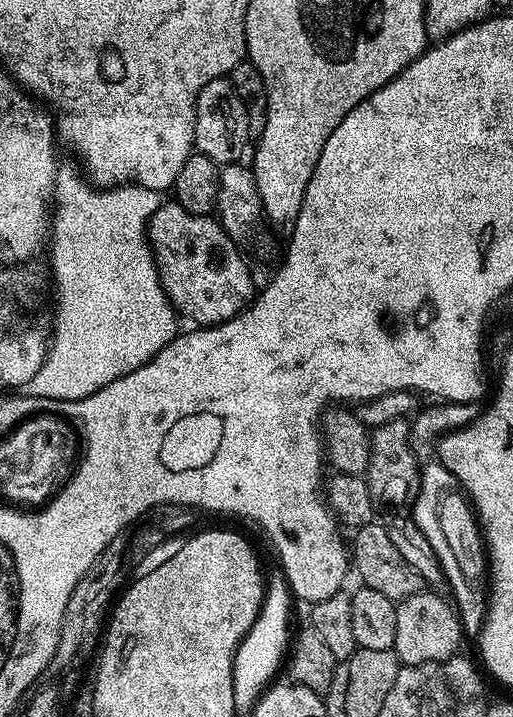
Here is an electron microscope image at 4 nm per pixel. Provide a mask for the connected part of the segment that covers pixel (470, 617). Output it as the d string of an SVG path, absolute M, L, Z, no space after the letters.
M432 458L429 464L425 463L420 469L420 489L416 495L416 501L412 507L412 520L418 526L418 530L422 530L422 534L426 534L426 542L430 542L430 546L434 550L434 554L440 563L440 569L444 575L444 584L446 588L452 591L451 599L454 601L455 607L458 609L458 615L461 625L465 629L473 628L473 630L481 627L486 611L486 600L482 595L479 596L475 592L473 581L466 578L462 574L461 567L458 566L457 558L453 553L453 548L449 547L449 542L445 539L445 533L441 529L439 522L439 504L445 495L453 491L454 481L450 470L446 470L446 466L440 463L439 459Z

